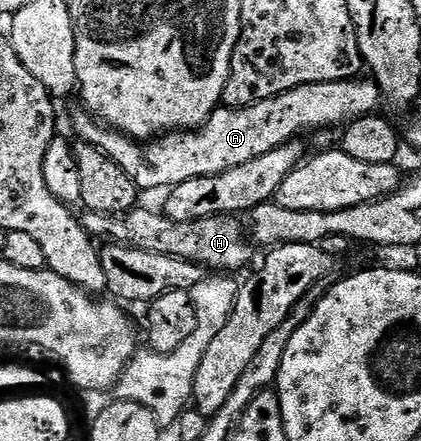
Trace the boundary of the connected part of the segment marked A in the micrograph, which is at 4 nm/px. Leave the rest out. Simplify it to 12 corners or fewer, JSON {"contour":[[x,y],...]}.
{"contour":[[359,76],[227,106],[197,130],[141,141],[89,113],[74,122],[138,185],[228,172],[305,130],[375,113]]}

